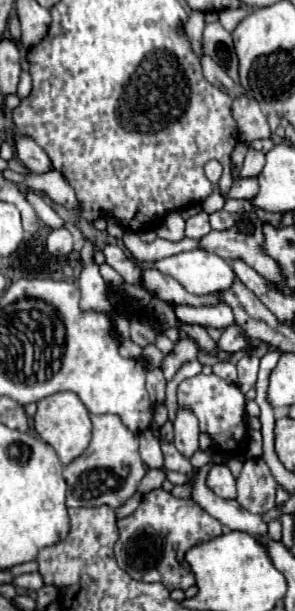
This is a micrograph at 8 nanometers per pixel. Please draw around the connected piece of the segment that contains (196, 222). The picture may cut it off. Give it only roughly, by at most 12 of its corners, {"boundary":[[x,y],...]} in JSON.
{"boundary":[[208,213],[186,219],[186,237],[202,239],[212,231]]}

